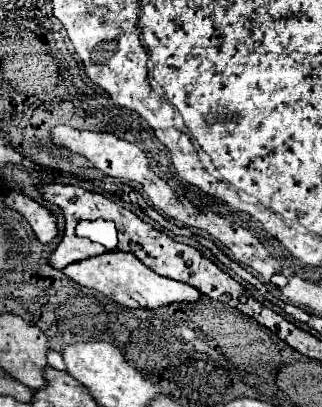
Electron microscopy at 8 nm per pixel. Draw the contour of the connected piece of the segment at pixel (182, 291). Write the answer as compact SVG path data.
M110 250L106 254L92 256L82 262L74 262L74 264L66 266L62 272L70 280L78 282L80 286L94 288L128 308L160 308L160 306L168 306L174 302L196 302L202 298L202 294L196 288L192 288L184 282L176 282L176 280L168 280L164 276L158 276L148 266L144 266L134 254L120 252L120 250Z

